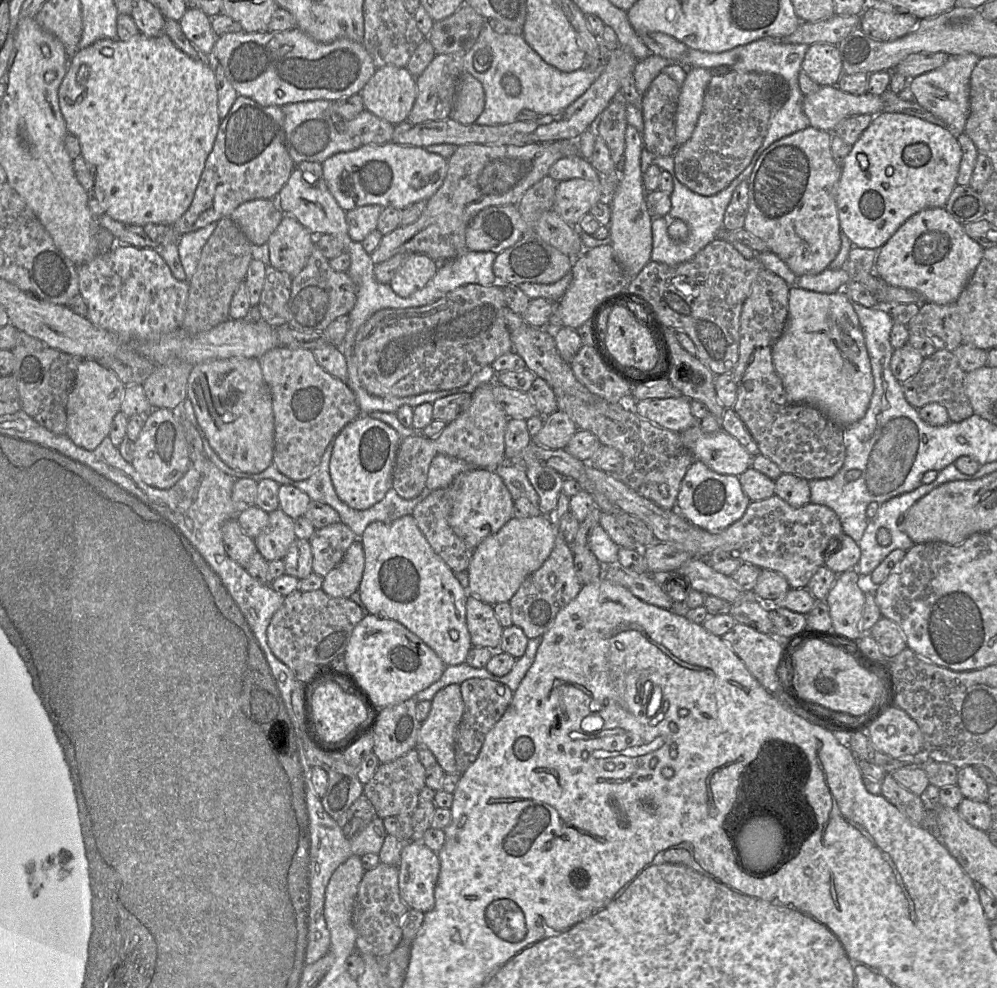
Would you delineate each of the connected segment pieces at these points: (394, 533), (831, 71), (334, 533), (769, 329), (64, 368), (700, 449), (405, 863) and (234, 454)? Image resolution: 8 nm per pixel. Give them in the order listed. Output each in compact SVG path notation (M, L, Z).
M412 515L390 523L372 522L361 541L364 571L357 592L367 612L392 619L429 646L446 666L465 662L471 645L466 624L467 589L431 548Z
M825 43L809 45L801 71L820 87L837 86L843 75L842 61L837 46Z
M342 522L315 529L309 539L312 552L312 572L326 576L343 559L356 536Z
M762 269L743 304L740 314L738 360L731 372L737 387L737 398L732 409L756 442L759 453L774 462L782 473L792 474L807 481L831 478L840 470L845 460L844 428L829 420L818 409L790 401L772 363L772 346L786 325L789 288L781 277Z
M21 330L11 351L15 356L12 375L17 381L22 409L52 432L65 434L69 394L75 383L77 368L84 359L52 348Z
M697 423L680 432L680 439L695 460L718 474L738 476L752 465L754 456L722 429L707 433Z
M422 841L404 843L398 865L398 884L401 899L409 910L427 913L434 908L439 871L438 853Z
M230 357L195 364L188 377L187 398L211 448L226 465L245 473L260 473L272 464L272 397L257 358Z

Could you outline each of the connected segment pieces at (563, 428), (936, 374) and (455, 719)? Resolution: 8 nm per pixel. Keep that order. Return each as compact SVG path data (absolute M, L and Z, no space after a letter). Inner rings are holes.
M556 410L543 416L542 427L531 438L531 442L548 449L564 449L577 430L577 426L566 413Z
M936 350L932 355L925 357L920 370L902 384L903 393L913 407L920 409L926 404L936 402L946 408L951 422L961 422L974 414L965 391L966 374L952 351Z
M447 685L432 698L430 712L418 730L416 747L429 749L445 774L458 773L455 743L463 712L460 685Z

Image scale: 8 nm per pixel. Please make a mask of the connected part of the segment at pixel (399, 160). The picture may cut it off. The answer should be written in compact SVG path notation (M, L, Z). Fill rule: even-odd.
M393 142L366 144L350 152L340 152L322 163L323 179L345 211L366 205L394 207L402 210L417 202L426 202L441 187L448 169L448 162L425 148L401 146ZM425 182L422 188L416 188Z

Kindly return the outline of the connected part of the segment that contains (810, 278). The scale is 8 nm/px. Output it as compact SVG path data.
M845 267L841 269L826 268L817 274L806 274L797 277L795 286L817 293L831 294L841 291L850 280Z

